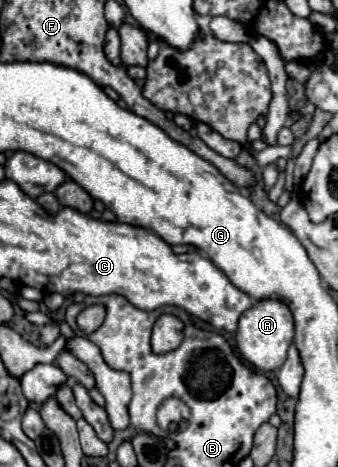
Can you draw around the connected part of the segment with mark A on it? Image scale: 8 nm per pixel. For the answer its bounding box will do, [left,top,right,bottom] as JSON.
[235,298,293,370]

